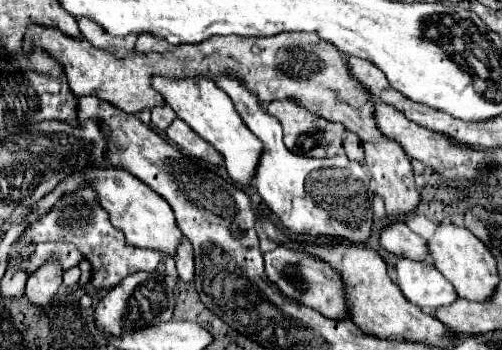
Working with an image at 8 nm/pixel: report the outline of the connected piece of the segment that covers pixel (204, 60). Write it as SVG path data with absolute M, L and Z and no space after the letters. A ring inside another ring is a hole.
M29 25L23 45L25 53L41 49L59 61L67 71L67 83L77 97L95 95L125 113L139 113L141 109L163 105L163 97L151 87L151 75L181 79L195 75L211 77L215 73L229 71L241 77L247 87L259 95L263 105L275 99L293 97L309 111L329 121L339 121L345 129L357 133L365 149L365 165L375 179L375 191L385 199L387 215L411 213L419 205L419 191L413 181L409 157L397 141L381 137L377 121L373 121L373 97L369 97L365 89L357 89L357 81L353 81L353 77L349 77L349 69L345 69L345 55L335 45L329 45L329 41L321 41L317 33L279 33L277 37L211 37L201 45L177 45L167 53L131 51L129 57L119 59L105 49L89 45L85 37L69 37L57 29Z

